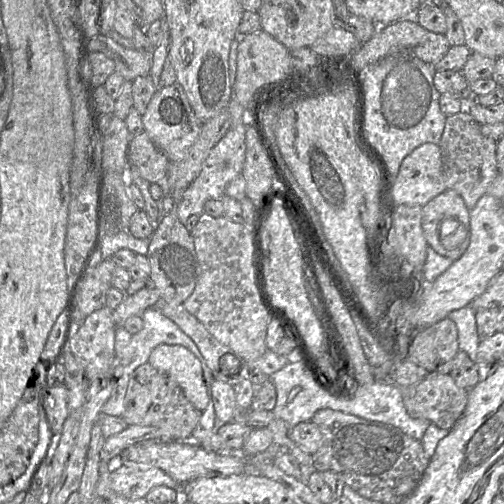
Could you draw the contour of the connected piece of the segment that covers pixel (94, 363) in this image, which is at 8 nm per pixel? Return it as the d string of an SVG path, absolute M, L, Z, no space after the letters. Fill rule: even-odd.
M104 306L87 316L75 334L72 334L70 350L77 362L82 366L87 382L91 382L116 367L114 311Z

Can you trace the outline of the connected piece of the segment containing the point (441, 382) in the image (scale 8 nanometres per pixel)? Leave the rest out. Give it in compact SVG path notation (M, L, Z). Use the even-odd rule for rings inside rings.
M429 373L417 384L401 387L403 403L409 416L424 418L439 428L450 430L462 416L467 402L468 390L459 387L447 373Z

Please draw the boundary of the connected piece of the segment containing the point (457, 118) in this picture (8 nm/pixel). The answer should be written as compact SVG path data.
M464 108L459 113L446 117L439 143L446 187L457 191L469 210L487 194L488 187L499 174L496 160L497 141L485 136L480 126Z

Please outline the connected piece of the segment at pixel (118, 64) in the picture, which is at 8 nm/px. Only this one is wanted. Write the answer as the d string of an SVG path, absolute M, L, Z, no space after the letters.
M102 34L87 39L87 51L101 52L110 57L115 63L115 72L120 73L126 81L133 81L138 76L150 75L153 65L150 53L125 48Z

